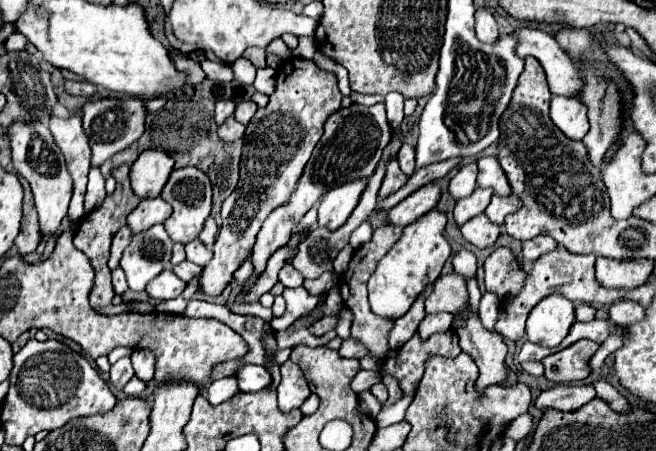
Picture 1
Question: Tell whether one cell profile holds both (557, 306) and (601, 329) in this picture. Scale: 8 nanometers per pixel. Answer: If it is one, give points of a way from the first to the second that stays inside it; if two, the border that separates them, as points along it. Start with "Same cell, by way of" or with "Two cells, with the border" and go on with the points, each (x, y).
Two cells, with the border (560, 347), (561, 342), (563, 342), (563, 340), (568, 336), (568, 333), (570, 332), (572, 325), (576, 321)

